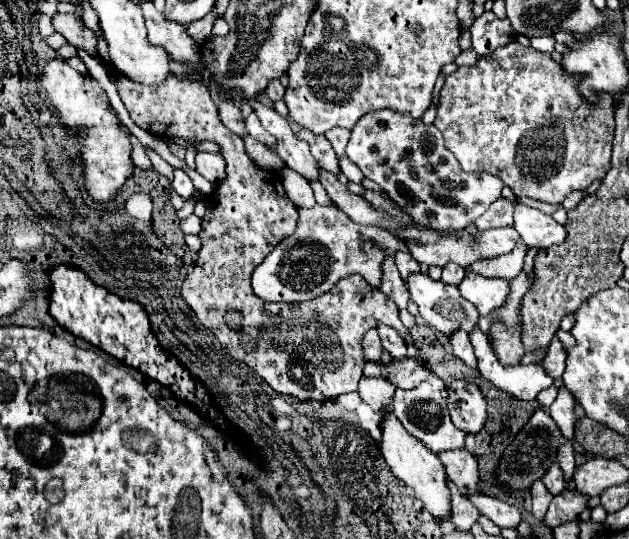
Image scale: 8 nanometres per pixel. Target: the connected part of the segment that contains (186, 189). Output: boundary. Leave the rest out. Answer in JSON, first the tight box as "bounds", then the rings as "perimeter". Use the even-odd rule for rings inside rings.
{"bounds":[172,169,194,199],"perimeter":[[[174,169],[174,179],[172,179],[172,187],[178,195],[182,195],[184,199],[188,199],[194,193],[194,185],[192,179],[188,177],[188,173],[184,169]]]}

